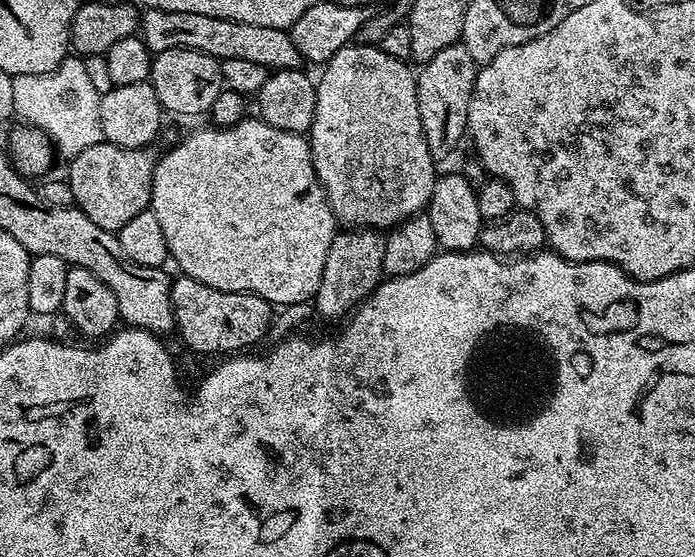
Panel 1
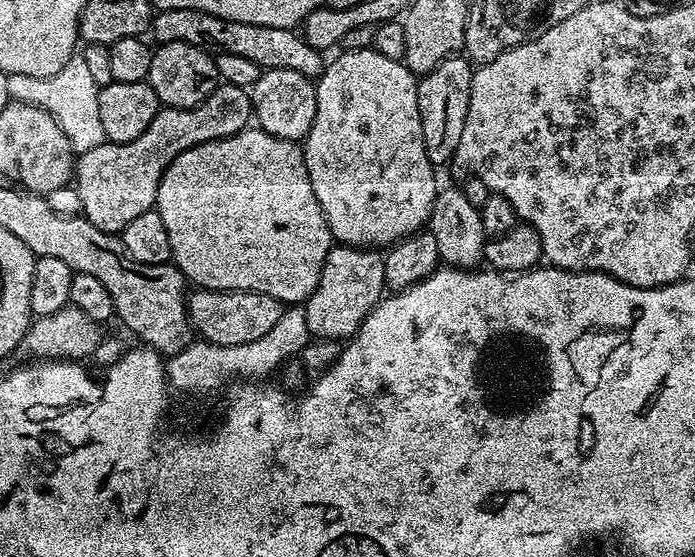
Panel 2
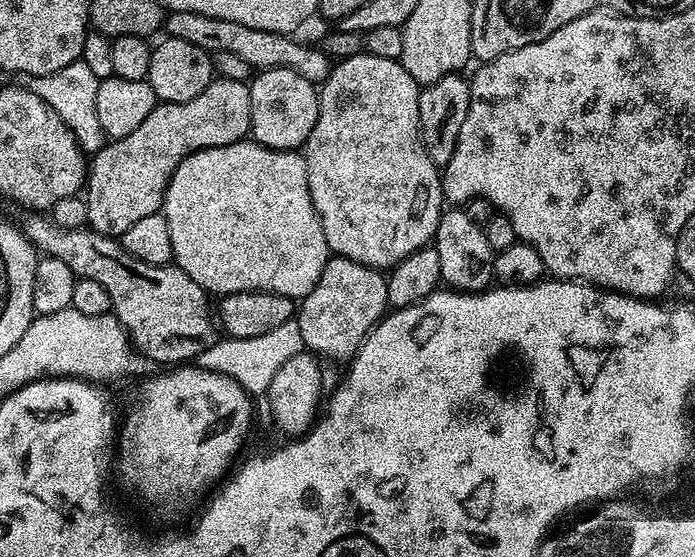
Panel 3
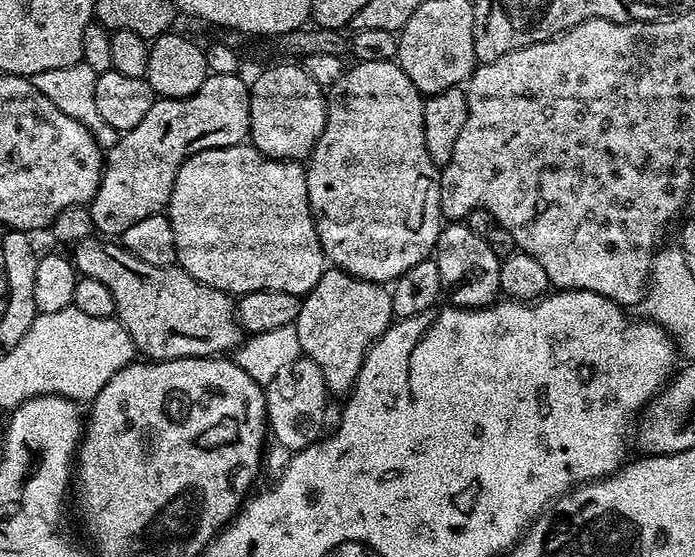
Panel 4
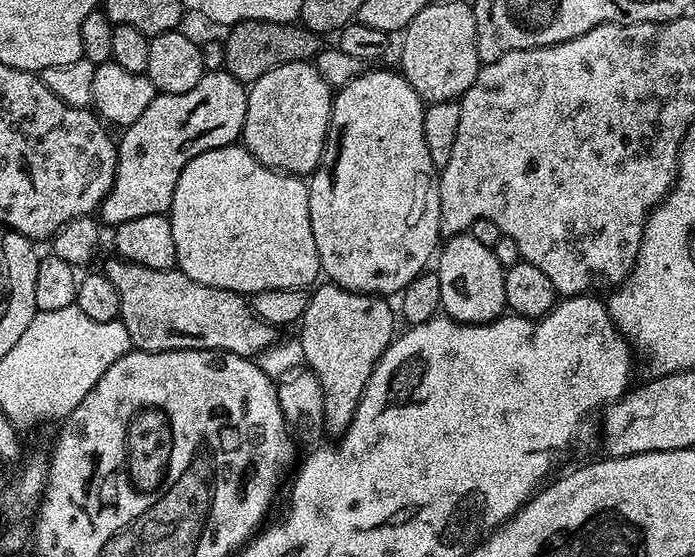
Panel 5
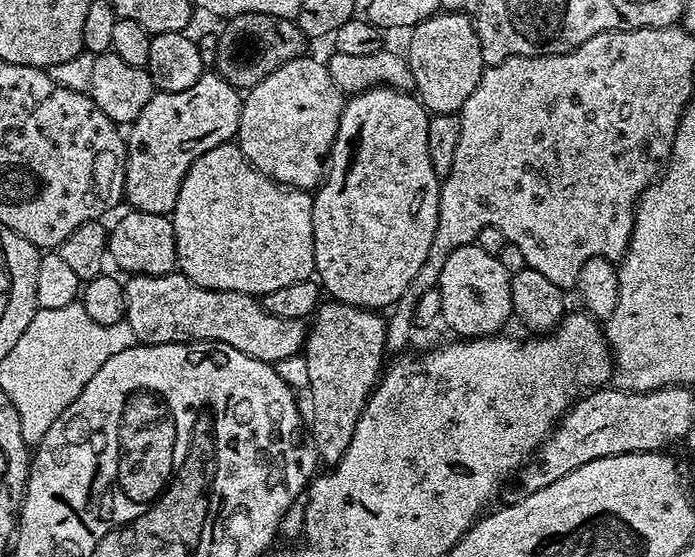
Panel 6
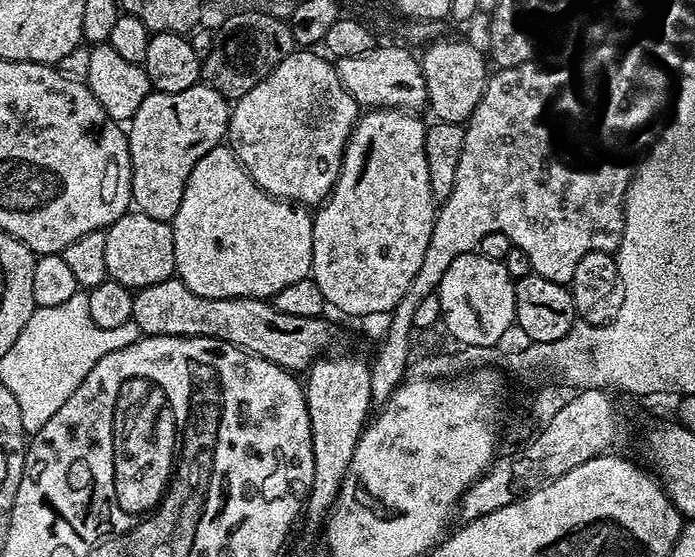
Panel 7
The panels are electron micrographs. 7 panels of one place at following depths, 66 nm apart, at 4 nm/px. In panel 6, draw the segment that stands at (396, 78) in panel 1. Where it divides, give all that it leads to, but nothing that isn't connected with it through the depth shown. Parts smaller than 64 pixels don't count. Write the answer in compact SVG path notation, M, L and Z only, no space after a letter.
M381 86L347 97L332 143L326 179L312 197L315 275L333 301L373 310L391 309L402 298L406 286L414 282L422 262L426 262L438 226L442 183L436 168L430 166L430 150L426 146L429 119L428 109L408 90Z

